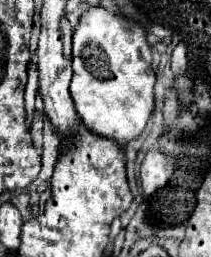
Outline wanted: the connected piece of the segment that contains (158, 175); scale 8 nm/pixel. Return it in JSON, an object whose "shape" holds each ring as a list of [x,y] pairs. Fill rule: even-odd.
{"shape":[[[155,146],[155,150],[147,152],[143,164],[141,164],[141,182],[145,194],[153,194],[155,188],[163,188],[169,178],[173,176],[175,162],[167,160]]]}

